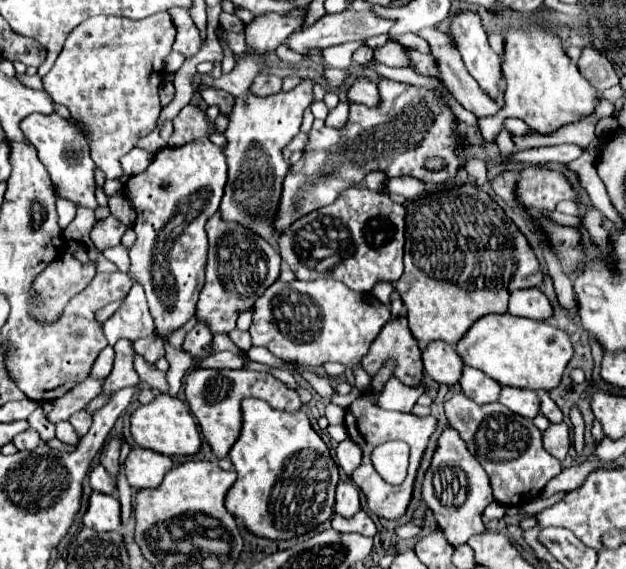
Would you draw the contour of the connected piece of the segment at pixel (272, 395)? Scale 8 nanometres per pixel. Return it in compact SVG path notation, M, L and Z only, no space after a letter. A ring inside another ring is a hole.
M191 369L185 381L185 401L189 403L191 413L195 415L201 433L205 441L209 443L211 451L215 457L223 459L227 457L229 449L233 443L239 439L241 425L243 425L243 413L241 413L241 401L243 399L263 399L271 403L273 409L277 411L287 411L287 413L297 413L301 409L301 401L297 391L289 389L285 383L275 379L271 373L259 373L259 371L247 371L247 369ZM295 397L297 397L297 407L295 407Z

